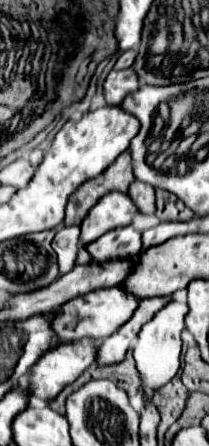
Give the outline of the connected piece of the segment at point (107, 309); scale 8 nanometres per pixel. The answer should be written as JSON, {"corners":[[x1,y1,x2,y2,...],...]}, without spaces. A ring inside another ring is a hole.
{"corners":[[120,286,114,288,104,288,104,290,94,290,88,292,84,296,78,296,66,304,62,304,62,308,58,308,56,316,52,318,52,330,58,338,58,342,68,344,68,342,78,342,82,338,92,338,92,340,104,340,110,334,114,334,124,322,130,320,132,312,138,306,138,298,134,298,132,294,124,292]]}

